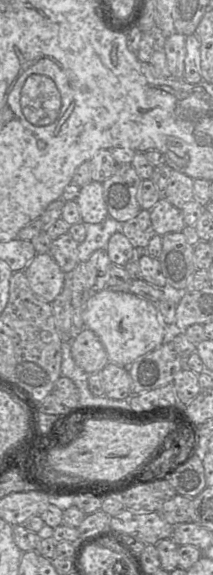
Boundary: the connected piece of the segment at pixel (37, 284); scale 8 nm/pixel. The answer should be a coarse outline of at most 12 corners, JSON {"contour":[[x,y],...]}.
{"contour":[[37,253],[23,271],[31,290],[51,304],[65,273]]}

